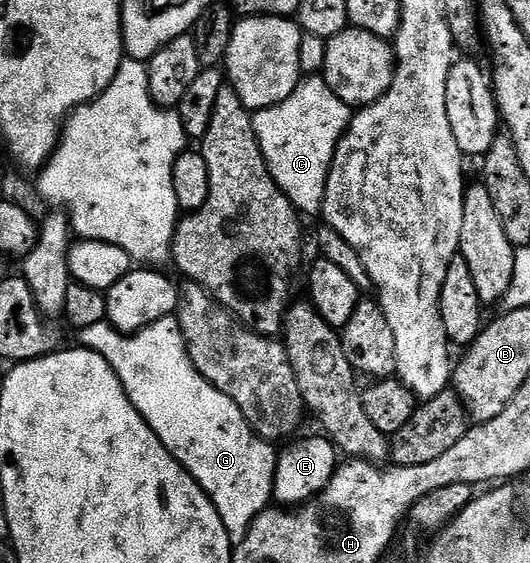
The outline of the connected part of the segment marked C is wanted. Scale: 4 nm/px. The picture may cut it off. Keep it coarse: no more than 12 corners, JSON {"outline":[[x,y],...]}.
{"outline":[[323,76],[253,113],[268,171],[301,215],[324,185],[353,107]]}

